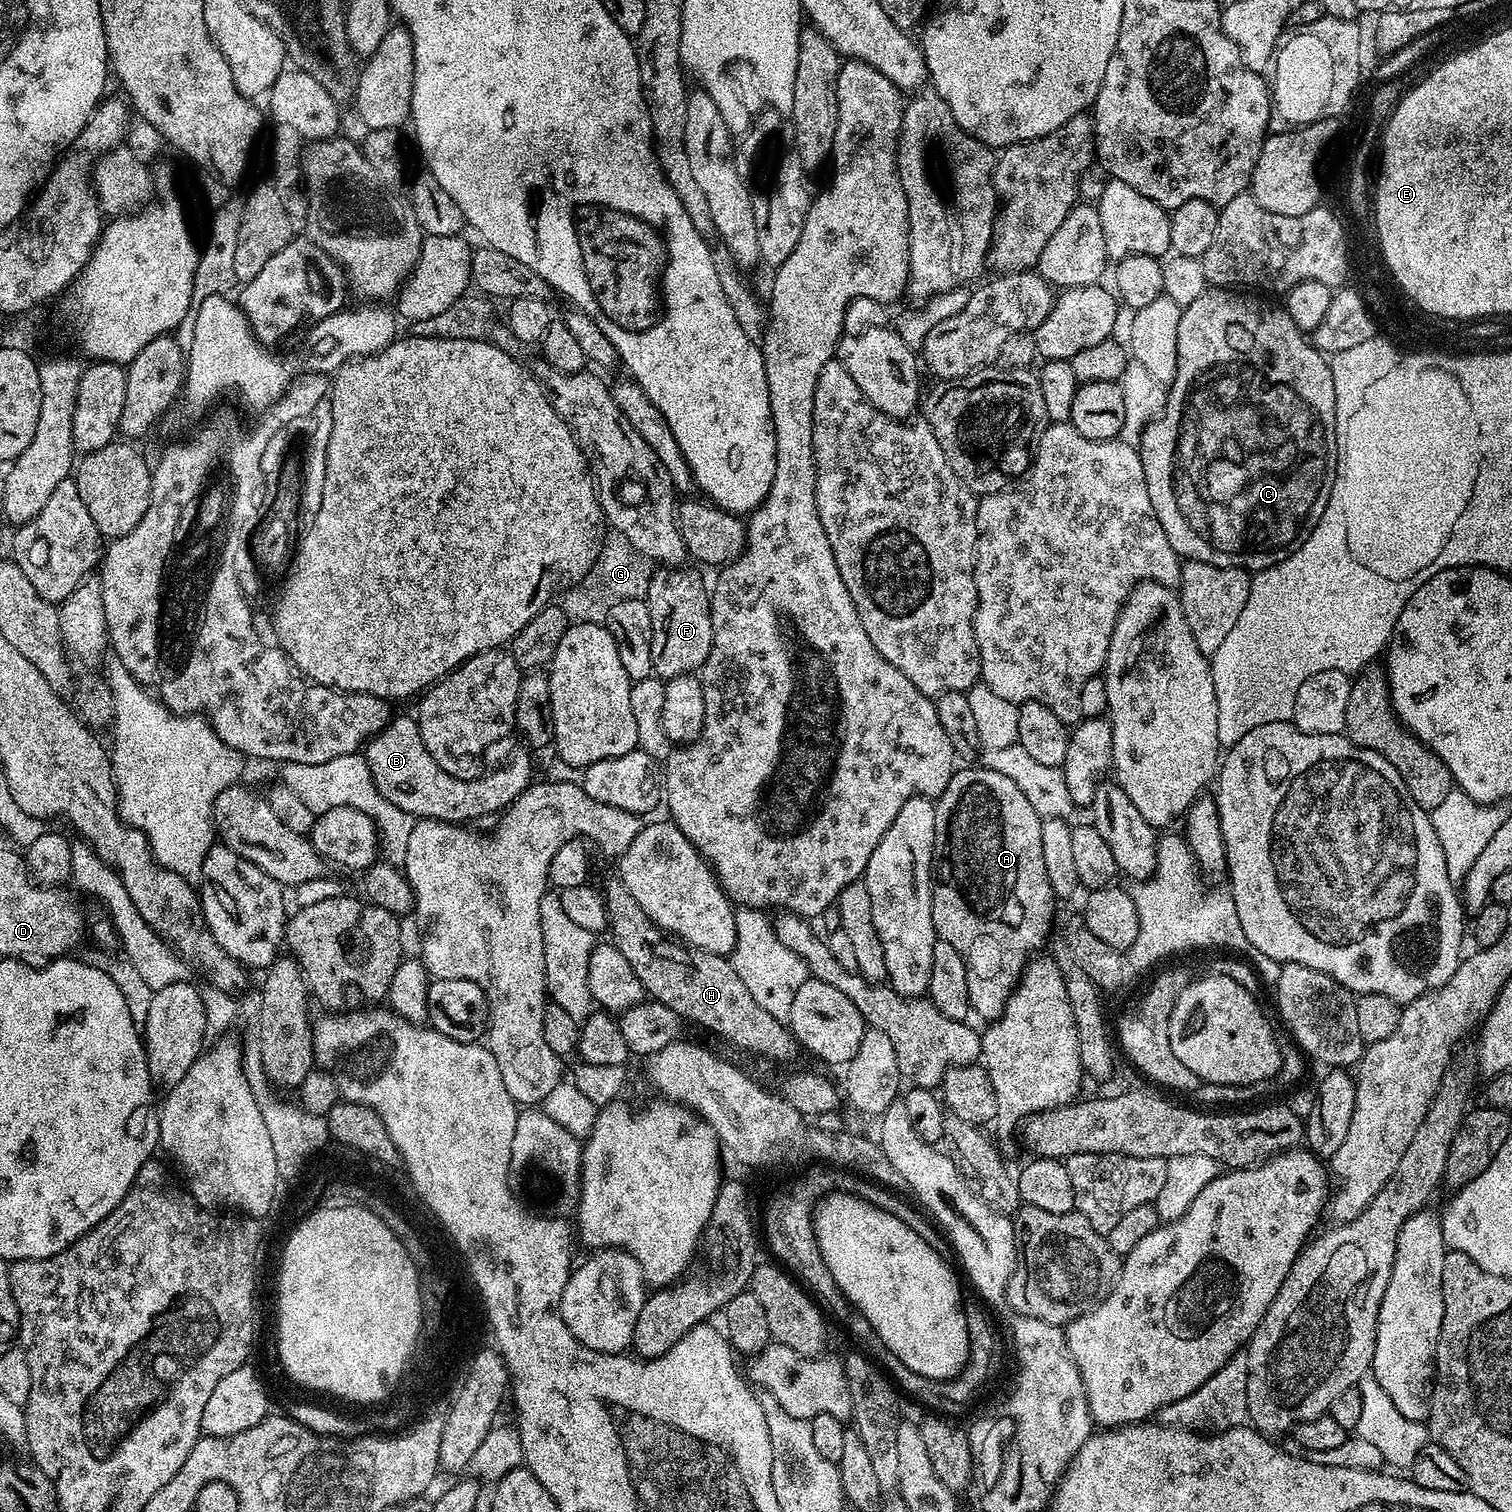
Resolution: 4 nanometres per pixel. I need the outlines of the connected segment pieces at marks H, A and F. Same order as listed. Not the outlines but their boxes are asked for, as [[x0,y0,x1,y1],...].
[[604,878,800,1062],[932,766,1054,1022],[646,566,712,682]]

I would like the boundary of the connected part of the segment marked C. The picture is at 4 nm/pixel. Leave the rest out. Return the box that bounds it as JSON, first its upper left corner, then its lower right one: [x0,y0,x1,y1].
[1138,286,1338,570]

